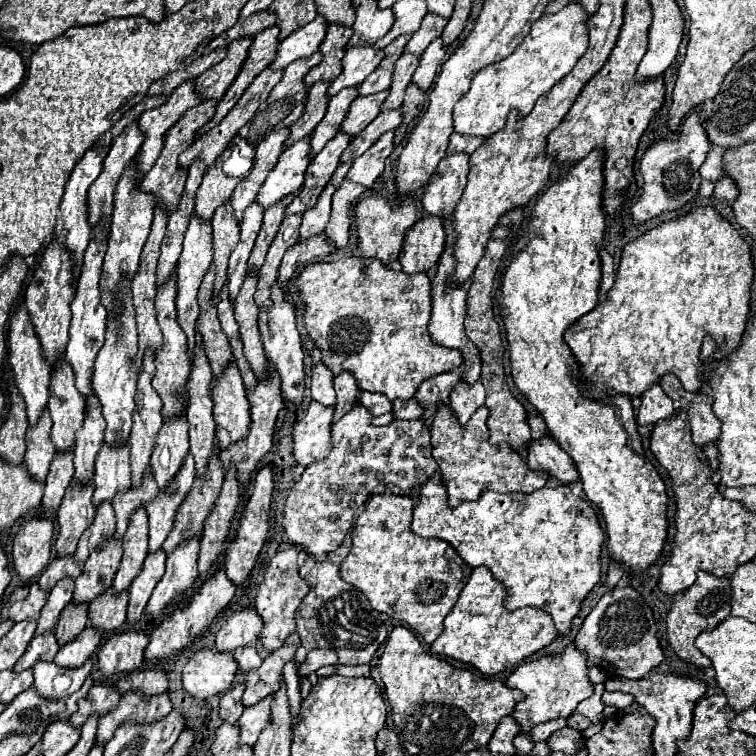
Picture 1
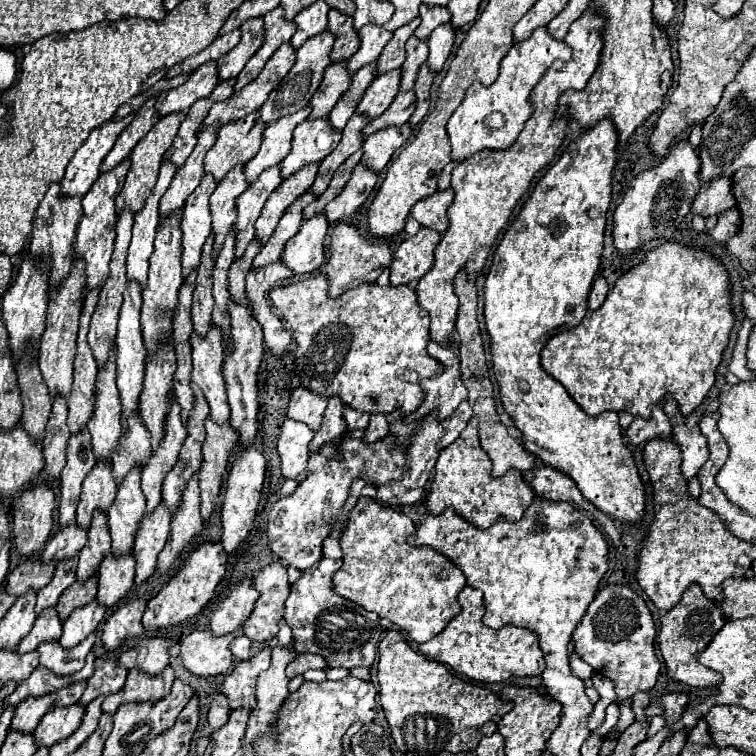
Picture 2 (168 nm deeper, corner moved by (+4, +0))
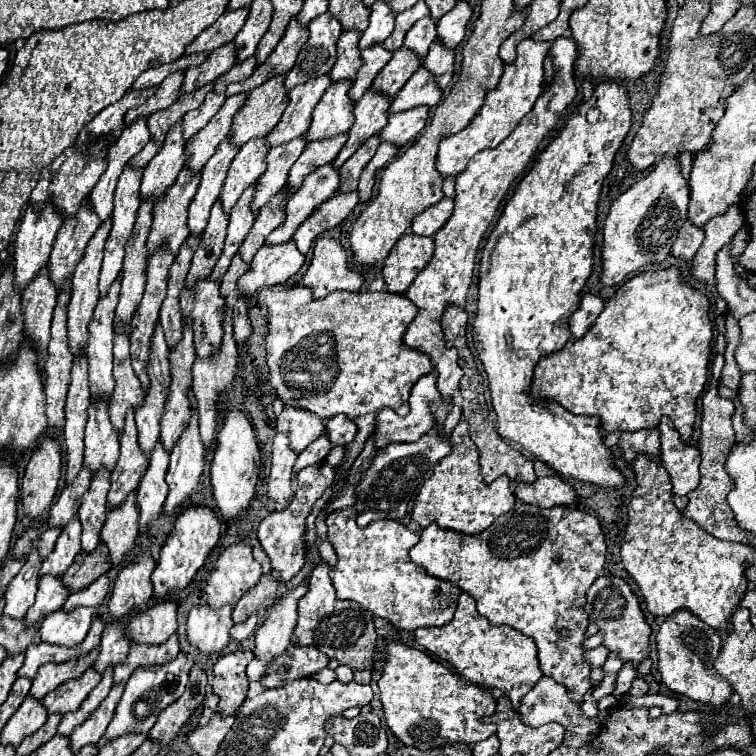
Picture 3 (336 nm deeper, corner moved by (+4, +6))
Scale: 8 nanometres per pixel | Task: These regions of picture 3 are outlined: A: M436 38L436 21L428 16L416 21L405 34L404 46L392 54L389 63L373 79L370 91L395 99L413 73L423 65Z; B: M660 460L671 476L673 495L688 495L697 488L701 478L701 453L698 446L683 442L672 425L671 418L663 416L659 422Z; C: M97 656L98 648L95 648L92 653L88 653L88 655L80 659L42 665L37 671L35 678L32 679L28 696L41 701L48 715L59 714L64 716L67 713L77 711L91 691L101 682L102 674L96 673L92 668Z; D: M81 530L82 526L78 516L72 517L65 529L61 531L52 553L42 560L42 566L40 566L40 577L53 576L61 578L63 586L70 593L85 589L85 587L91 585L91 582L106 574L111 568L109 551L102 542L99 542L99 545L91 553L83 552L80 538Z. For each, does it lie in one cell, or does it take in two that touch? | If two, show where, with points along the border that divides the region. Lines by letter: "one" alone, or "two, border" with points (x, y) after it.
A: two, border (403, 46), (409, 48), (422, 63)
B: one
C: two, border (91, 668), (89, 667), (77, 678), (66, 680), (49, 691), (41, 701)
D: two, border (81, 549), (70, 564), (61, 578)

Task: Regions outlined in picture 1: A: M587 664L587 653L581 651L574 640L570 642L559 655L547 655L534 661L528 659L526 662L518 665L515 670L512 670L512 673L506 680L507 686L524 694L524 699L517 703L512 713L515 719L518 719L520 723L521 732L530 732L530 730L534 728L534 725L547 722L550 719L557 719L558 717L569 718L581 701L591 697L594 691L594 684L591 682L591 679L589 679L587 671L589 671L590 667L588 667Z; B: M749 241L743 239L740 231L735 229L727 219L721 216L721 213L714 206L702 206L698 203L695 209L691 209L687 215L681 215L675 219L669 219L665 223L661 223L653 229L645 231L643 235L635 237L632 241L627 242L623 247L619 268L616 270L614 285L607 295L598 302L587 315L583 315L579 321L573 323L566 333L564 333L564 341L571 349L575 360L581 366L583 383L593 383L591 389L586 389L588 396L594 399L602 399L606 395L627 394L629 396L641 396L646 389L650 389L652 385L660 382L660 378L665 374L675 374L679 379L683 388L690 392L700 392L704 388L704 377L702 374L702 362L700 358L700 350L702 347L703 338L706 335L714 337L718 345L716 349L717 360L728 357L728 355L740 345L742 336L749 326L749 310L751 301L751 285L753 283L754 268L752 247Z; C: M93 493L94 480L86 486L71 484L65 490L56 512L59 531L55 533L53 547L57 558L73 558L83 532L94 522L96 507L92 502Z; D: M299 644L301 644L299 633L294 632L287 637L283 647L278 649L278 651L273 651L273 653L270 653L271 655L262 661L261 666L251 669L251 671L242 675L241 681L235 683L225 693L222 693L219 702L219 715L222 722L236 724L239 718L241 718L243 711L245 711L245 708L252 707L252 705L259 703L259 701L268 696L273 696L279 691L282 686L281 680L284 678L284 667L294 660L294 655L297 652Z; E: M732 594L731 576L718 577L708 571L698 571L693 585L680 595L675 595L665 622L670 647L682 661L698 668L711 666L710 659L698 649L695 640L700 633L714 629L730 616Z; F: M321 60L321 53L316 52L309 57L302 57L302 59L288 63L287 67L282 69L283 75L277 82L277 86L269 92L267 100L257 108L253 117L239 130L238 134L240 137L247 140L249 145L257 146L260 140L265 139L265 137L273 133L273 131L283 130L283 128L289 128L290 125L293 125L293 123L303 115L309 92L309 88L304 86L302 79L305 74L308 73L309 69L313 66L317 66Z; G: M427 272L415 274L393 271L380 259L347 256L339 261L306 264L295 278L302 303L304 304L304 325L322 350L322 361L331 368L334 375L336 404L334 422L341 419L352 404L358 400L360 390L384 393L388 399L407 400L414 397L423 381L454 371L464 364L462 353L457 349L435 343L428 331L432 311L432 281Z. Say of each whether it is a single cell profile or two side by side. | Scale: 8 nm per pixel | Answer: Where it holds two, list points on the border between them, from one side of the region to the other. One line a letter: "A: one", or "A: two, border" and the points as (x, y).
A: one
B: one
C: one
D: two, border (242, 679), (245, 687), (241, 700), (245, 707)
E: one
F: one
G: two, border (334, 376), (342, 369), (348, 370), (356, 379), (357, 386), (360, 389)

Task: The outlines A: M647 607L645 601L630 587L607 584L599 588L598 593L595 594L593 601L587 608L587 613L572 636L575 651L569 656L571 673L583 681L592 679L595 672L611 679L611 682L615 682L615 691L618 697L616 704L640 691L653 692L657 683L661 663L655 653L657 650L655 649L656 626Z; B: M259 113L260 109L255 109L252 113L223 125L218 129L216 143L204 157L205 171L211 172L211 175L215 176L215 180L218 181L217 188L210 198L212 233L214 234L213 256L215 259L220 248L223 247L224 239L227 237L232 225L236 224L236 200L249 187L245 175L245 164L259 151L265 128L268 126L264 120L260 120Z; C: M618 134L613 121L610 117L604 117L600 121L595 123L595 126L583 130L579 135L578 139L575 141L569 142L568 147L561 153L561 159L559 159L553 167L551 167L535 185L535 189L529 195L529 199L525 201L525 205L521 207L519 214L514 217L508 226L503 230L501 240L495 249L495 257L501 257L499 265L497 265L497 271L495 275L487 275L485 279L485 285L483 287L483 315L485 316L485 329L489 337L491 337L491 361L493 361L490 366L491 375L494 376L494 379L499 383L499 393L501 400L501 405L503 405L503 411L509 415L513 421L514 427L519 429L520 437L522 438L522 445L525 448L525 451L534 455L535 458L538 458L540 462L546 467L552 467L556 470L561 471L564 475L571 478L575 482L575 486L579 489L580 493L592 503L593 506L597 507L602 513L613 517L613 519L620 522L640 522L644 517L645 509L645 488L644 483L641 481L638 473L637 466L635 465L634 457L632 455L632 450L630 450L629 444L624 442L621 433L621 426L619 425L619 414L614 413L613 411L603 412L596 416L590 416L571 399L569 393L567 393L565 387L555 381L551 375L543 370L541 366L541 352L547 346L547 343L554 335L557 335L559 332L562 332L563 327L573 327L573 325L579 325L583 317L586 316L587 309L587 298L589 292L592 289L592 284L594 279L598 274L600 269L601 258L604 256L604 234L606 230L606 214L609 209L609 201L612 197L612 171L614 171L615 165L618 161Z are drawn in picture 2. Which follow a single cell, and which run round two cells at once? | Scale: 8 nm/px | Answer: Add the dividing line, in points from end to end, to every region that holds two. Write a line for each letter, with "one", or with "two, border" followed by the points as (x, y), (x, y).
A: two, border (575, 650), (584, 660), (595, 671)
B: two, border (244, 164), (240, 163), (233, 166), (220, 181)
C: one

